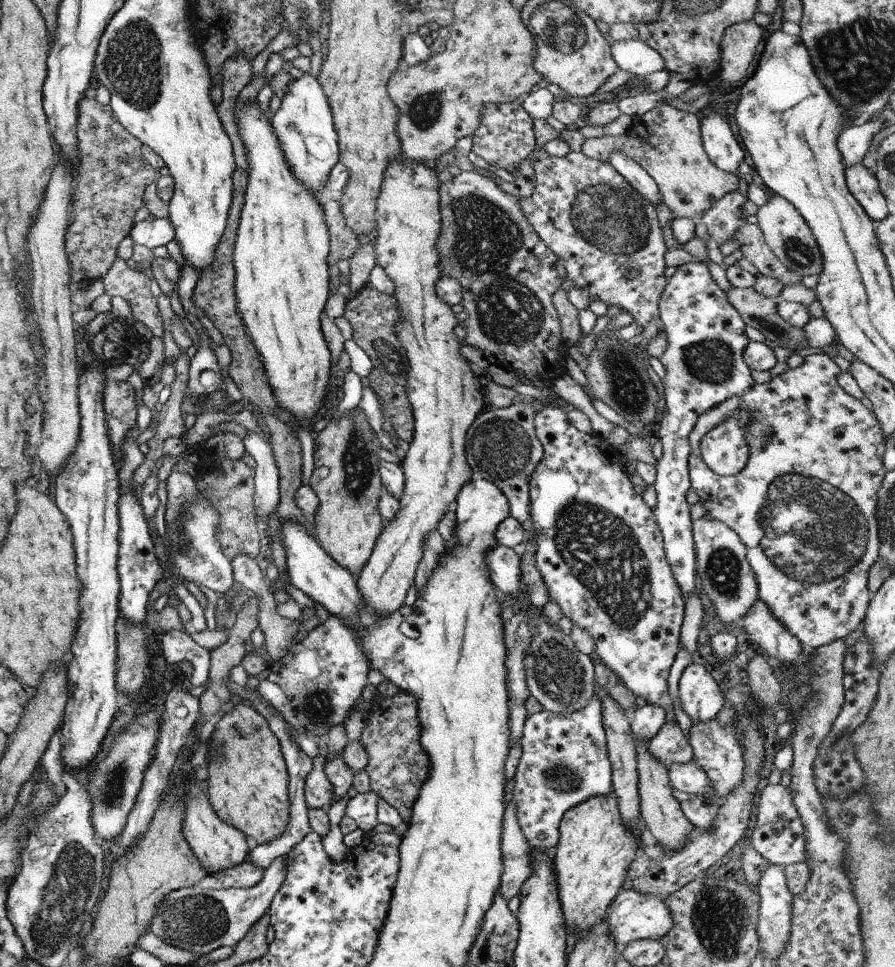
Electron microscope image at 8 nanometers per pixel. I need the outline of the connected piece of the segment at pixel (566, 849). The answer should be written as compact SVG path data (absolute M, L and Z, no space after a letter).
M613 791L608 796L592 796L564 814L552 862L565 928L570 929L576 939L604 921L607 908L626 882L626 874L639 852L638 838L620 820Z

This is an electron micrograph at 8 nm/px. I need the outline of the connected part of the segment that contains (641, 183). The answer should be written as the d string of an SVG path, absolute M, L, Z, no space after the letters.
M614 150L610 152L608 163L621 175L628 184L632 184L640 196L644 196L654 207L662 202L662 196L658 192L656 182L648 175L648 172L637 164L627 152Z

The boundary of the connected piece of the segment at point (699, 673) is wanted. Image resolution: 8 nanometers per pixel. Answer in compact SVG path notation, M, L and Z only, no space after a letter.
M696 658L678 682L679 702L692 724L716 719L724 707L724 689L714 680L709 665Z

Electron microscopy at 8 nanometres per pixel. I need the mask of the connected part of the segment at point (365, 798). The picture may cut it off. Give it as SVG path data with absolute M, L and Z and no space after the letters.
M373 791L366 794L358 793L354 798L348 800L344 814L352 818L363 833L373 831L379 821L377 820L379 797Z

